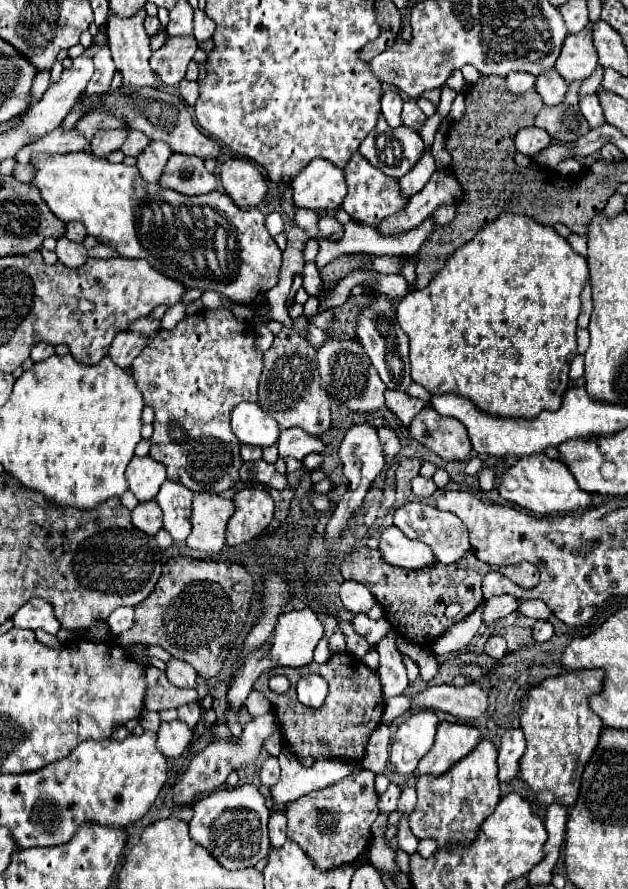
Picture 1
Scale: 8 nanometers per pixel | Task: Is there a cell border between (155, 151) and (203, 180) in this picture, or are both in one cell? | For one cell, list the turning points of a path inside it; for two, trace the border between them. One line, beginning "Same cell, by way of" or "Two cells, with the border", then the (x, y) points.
Two cells, with the border (159, 183), (162, 174), (165, 172), (167, 161), (172, 157), (172, 154), (175, 153)

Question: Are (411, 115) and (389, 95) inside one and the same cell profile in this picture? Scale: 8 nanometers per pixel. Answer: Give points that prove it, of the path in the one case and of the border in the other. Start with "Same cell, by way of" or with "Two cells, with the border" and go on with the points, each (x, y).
Two cells, with the border (403, 125), (401, 121), (401, 113), (406, 98)

